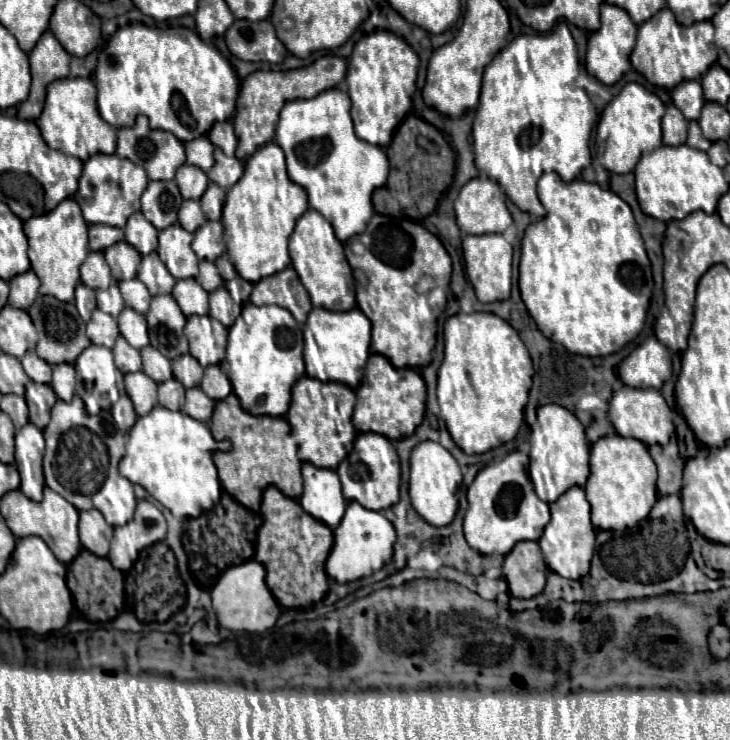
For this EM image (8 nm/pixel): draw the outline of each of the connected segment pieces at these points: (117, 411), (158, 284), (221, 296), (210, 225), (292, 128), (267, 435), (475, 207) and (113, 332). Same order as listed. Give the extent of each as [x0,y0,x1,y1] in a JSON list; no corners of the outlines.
[[111,396,137,430],[137,252,175,296],[209,286,235,328],[193,220,225,260],[275,88,389,242],[209,394,303,512],[455,180,513,234],[87,308,119,348]]

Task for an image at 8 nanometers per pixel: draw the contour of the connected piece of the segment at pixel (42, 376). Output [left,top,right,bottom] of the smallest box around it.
[21,352,51,384]

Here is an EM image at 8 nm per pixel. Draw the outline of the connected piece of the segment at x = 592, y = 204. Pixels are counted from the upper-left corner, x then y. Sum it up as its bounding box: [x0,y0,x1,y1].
[518,172,653,358]

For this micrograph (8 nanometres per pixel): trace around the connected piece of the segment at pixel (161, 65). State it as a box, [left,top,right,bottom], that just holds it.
[95,24,239,142]

